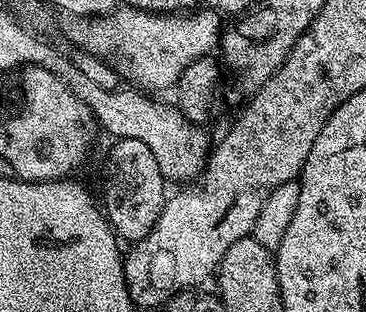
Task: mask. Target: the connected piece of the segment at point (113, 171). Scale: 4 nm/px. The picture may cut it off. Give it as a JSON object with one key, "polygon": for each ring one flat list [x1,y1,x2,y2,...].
{"polygon":[[120,138,105,160,105,181,101,184,101,196,105,219,122,241,144,240,155,226,167,199,167,181,155,162,155,154,143,142,135,138]]}

